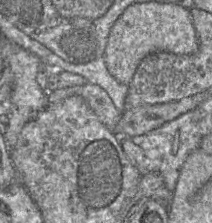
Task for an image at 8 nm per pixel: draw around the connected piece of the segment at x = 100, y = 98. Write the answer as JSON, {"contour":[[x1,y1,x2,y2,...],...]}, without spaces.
{"contour":[[86,83,68,88,58,88,47,92,49,104,61,102,70,96,81,96,100,121,111,131,120,119,122,112,118,111,107,92,99,85]]}

